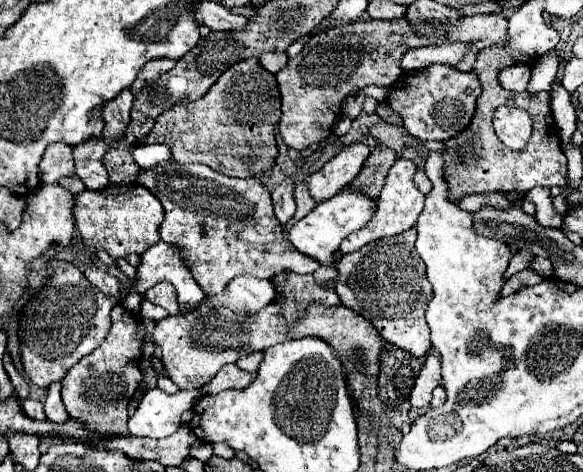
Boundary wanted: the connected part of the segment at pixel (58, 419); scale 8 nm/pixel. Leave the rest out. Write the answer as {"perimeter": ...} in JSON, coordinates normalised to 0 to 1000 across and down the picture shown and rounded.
{"perimeter":[[[87,811],[81,820],[81,850],[77,850],[77,879],[84,892],[91,896],[111,896],[118,888],[111,862],[108,862],[108,850],[105,850],[105,811]]]}

